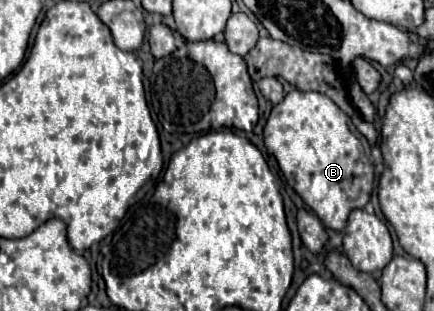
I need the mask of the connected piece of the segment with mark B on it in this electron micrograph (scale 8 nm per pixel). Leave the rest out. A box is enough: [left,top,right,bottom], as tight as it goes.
[263,89,375,231]

